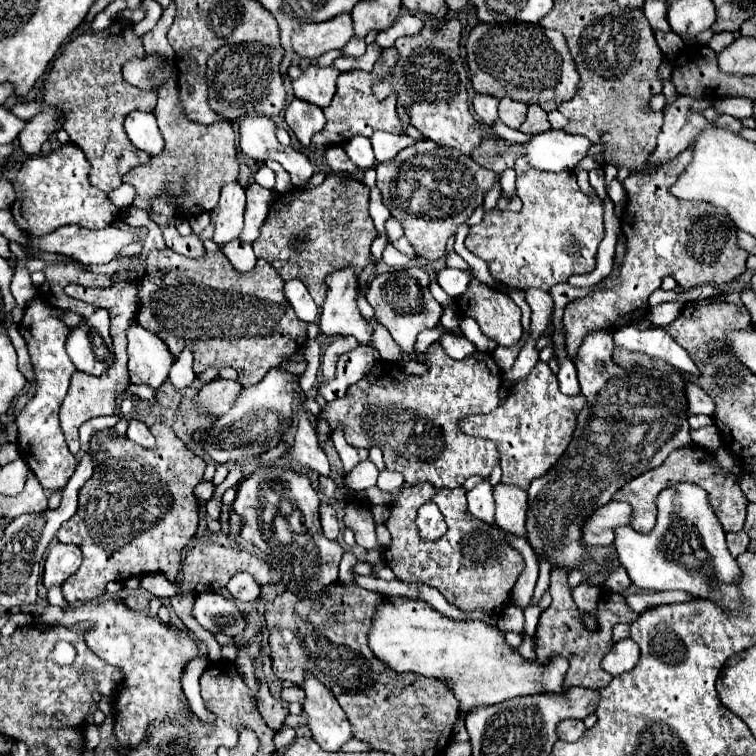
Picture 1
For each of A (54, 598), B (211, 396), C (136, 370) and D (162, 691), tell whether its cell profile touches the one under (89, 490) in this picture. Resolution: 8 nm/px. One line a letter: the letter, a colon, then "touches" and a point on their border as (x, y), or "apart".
A: touches (64, 597)
B: apart
C: apart
D: touches (84, 602)

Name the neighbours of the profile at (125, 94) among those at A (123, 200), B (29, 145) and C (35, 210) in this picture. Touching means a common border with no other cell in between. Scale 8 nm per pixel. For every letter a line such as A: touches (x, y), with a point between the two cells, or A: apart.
A: touches (113, 189)
B: touches (55, 109)
C: touches (90, 167)

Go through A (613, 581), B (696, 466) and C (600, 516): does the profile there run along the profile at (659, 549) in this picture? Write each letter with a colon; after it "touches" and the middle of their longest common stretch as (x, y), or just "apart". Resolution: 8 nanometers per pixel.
A: touches (626, 572)
B: touches (669, 487)
C: touches (614, 532)

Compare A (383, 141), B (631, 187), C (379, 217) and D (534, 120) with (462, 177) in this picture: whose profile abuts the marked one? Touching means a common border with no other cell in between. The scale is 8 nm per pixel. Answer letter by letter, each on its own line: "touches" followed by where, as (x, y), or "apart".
A: touches (396, 154)
B: apart
C: touches (382, 200)
D: apart

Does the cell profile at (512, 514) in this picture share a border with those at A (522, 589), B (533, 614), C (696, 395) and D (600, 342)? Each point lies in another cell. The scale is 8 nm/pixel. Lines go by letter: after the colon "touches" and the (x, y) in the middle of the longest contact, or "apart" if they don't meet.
A: touches (514, 534)
B: apart
C: apart
D: touches (526, 513)

